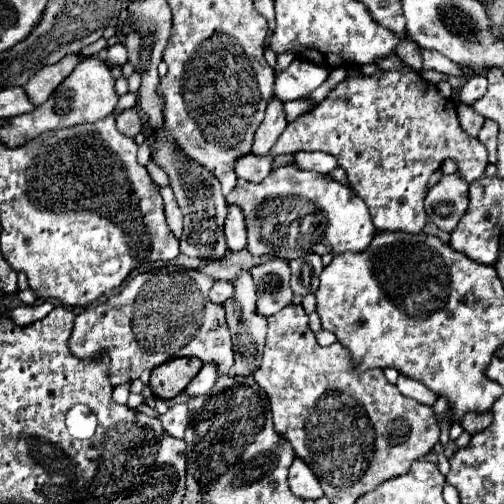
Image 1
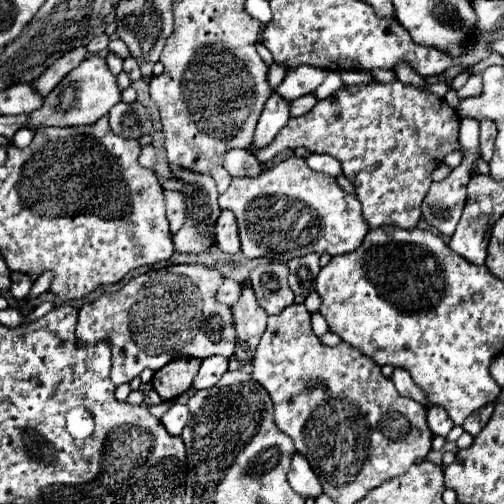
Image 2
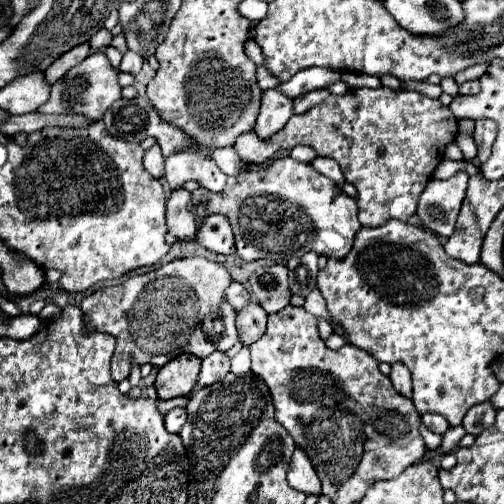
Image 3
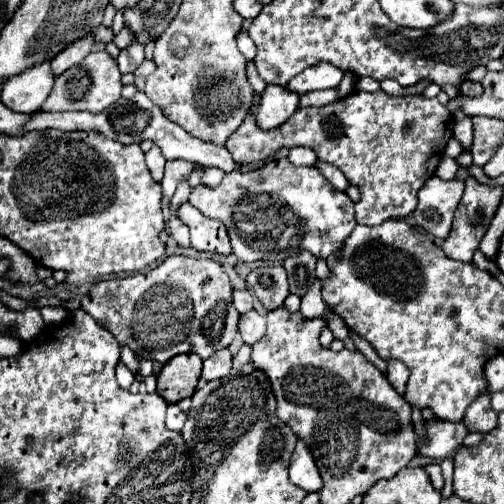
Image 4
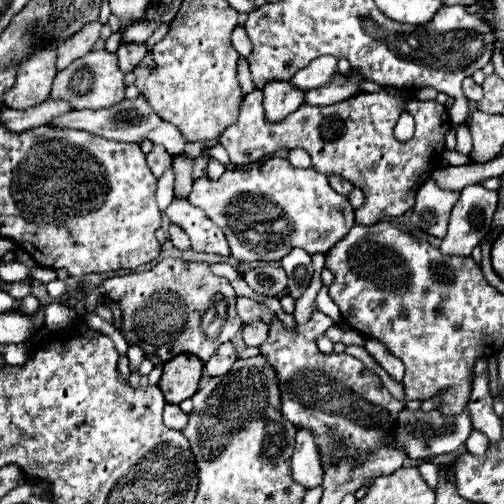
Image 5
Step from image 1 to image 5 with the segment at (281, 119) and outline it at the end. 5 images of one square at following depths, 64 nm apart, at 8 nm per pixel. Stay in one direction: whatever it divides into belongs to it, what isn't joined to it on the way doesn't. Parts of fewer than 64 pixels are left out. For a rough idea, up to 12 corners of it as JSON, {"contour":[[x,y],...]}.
{"contour":[[290,80],[264,86],[264,114],[284,120],[304,104]]}

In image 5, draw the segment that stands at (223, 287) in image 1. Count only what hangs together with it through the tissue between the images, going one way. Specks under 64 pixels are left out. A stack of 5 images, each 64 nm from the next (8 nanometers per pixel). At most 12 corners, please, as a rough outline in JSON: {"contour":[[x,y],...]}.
{"contour":[[238,298],[238,314],[244,324],[260,320],[260,304]]}

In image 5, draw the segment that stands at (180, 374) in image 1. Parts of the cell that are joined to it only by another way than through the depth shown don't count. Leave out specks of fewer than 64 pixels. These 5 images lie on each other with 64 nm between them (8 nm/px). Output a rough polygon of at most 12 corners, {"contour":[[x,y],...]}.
{"contour":[[180,354],[164,364],[158,386],[166,402],[194,396],[202,360]]}

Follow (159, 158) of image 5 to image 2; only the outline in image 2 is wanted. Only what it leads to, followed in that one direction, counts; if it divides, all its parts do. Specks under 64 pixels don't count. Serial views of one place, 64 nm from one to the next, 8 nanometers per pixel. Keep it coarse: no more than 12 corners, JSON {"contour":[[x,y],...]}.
{"contour":[[142,148],[140,164],[148,170],[156,166],[156,148]]}

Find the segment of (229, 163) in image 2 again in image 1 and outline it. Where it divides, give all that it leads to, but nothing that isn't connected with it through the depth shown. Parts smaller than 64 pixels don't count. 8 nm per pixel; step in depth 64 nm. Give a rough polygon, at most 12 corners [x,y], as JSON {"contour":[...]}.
{"contour":[[252,152],[236,160],[236,176],[262,182],[272,156]]}

